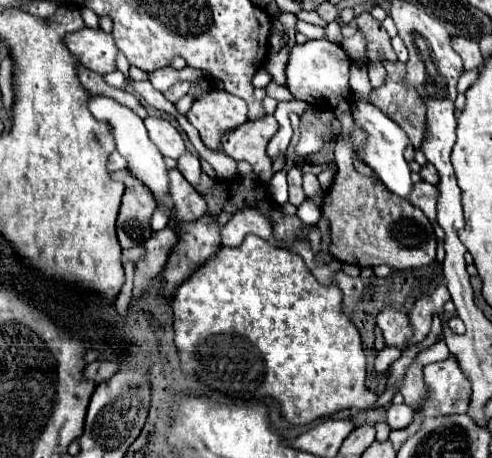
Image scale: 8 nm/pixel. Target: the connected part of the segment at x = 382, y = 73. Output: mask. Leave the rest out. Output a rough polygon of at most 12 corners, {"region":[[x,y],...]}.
{"region":[[381,65],[369,67],[373,87],[379,87],[387,79],[387,71]]}

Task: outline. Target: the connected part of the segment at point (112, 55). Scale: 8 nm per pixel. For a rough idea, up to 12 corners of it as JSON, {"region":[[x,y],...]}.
{"region":[[79,29],[69,51],[99,75],[117,71],[111,33]]}

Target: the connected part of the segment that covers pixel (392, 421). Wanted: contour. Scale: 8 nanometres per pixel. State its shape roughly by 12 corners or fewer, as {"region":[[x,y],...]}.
{"region":[[405,403],[389,405],[391,429],[405,429],[415,411]]}

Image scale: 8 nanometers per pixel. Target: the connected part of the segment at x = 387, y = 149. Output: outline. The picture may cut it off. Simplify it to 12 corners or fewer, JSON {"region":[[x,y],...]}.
{"region":[[353,103],[369,135],[363,163],[391,193],[409,199],[409,137],[375,105]]}

